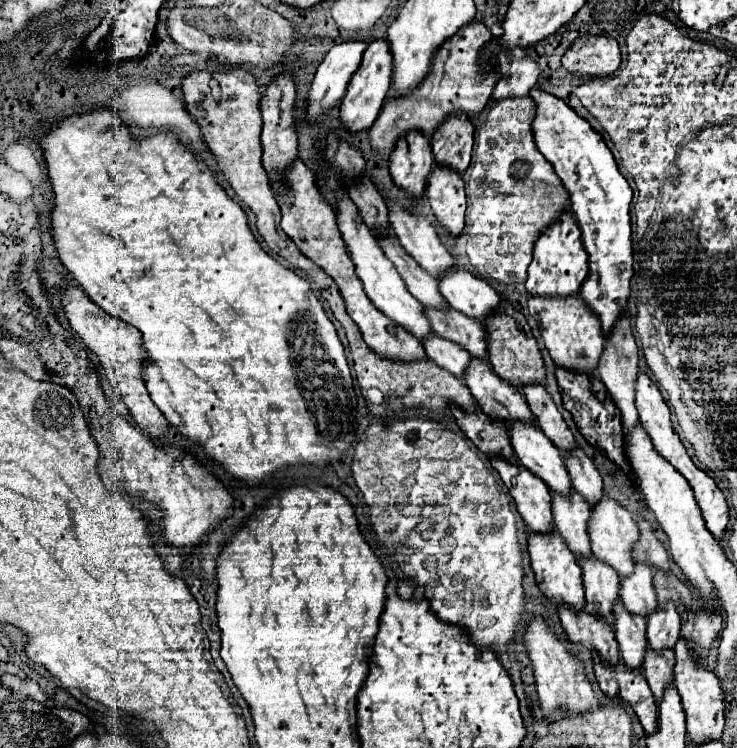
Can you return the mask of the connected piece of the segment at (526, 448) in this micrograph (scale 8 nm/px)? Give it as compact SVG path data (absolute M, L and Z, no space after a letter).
M512 424L510 440L522 466L538 476L552 492L562 496L572 494L572 482L564 458L538 426Z

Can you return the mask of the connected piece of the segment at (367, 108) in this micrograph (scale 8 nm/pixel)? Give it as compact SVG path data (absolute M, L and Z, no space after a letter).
M376 40L362 54L360 68L352 76L352 80L348 84L348 90L346 90L346 96L340 104L340 120L342 120L342 124L346 126L348 132L356 134L356 132L372 128L376 116L382 110L386 92L390 88L390 74L392 74L392 56L390 56L390 50L388 50L388 42L386 40Z

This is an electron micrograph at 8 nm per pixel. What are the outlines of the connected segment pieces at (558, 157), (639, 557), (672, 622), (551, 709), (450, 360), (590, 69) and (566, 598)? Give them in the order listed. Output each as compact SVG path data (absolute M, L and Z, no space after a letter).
M532 88L530 98L536 102L536 116L532 122L534 140L538 150L552 162L556 174L566 186L572 202L572 212L582 230L582 242L588 252L590 274L580 288L586 306L598 316L602 332L608 338L620 316L624 316L630 298L632 280L632 230L630 230L630 204L632 188L618 172L614 156L604 138L580 118L564 100Z
M640 520L638 528L640 528L640 540L638 540L638 544L634 546L634 552L632 552L632 558L636 560L636 564L648 564L648 566L652 566L656 570L668 572L670 570L668 552L654 538L650 524L644 522L644 520Z
M668 604L666 610L656 610L648 616L648 642L650 648L658 654L662 654L666 648L674 650L678 638L680 638L680 616L674 608L674 604Z
M536 618L528 624L524 644L526 644L526 650L528 650L530 660L534 664L536 690L538 690L540 708L544 712L546 724L552 724L552 722L556 722L564 716L570 716L570 714L586 714L598 706L592 686L590 686L588 678L584 676L582 664L560 644L560 640L548 630L544 620Z
M430 336L428 340L424 340L424 348L428 358L436 366L452 372L458 378L464 378L464 372L470 364L470 356L468 352L464 352L464 348L460 348L458 344L450 344L450 340L444 340L440 336Z
M582 36L574 44L580 44L580 48L568 48L568 52L562 56L562 66L568 72L606 76L618 70L620 48L614 38Z
M530 534L528 536L528 554L532 562L532 570L536 574L536 584L544 592L544 596L558 606L568 606L574 612L584 610L584 582L582 572L576 562L576 556L568 550L564 540L558 534L542 536L542 534Z

